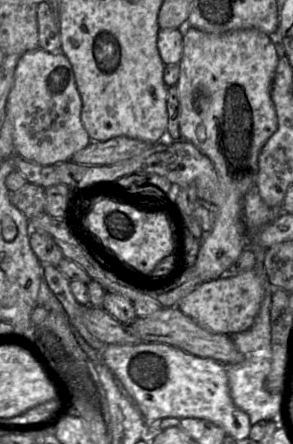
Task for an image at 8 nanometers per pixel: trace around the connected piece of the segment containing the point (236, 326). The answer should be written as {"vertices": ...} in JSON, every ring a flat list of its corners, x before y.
{"vertices":[[256,268,238,275,224,276,203,282,182,298,177,307,201,326,219,334,236,334,248,330,266,293,266,273,258,274]]}

